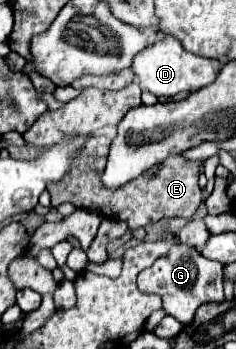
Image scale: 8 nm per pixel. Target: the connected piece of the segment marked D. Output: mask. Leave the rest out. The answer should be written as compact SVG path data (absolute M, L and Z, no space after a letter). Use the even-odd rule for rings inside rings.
M168 34L162 36L152 46L138 52L138 56L134 56L132 62L132 72L140 88L152 92L154 96L176 96L178 92L188 92L188 90L198 90L202 86L208 86L216 78L218 70L220 70L218 60L186 52L180 40Z

